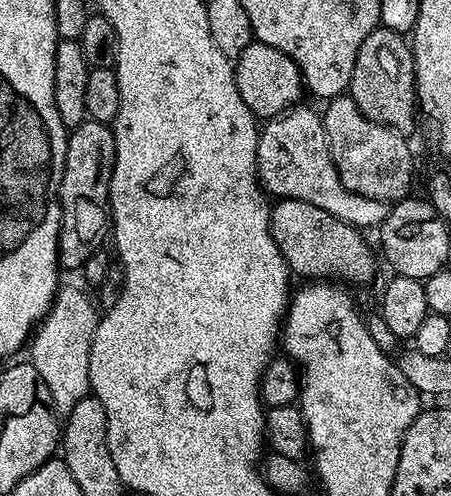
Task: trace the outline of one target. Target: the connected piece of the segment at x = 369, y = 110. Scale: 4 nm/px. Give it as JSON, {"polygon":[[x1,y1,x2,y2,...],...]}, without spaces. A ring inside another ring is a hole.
{"polygon":[[380,27,365,35,365,43,361,43,361,51,357,51,357,59,353,63,349,96,369,119,388,125,390,129,407,131,415,121,415,113,417,117,417,98,415,57,404,34]]}

